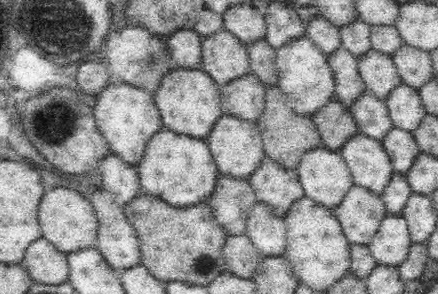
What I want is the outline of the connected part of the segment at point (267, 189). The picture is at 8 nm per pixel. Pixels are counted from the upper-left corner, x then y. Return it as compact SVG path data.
M266 154L260 166L247 178L257 200L270 205L279 217L286 214L294 200L304 196L296 170L283 167Z

